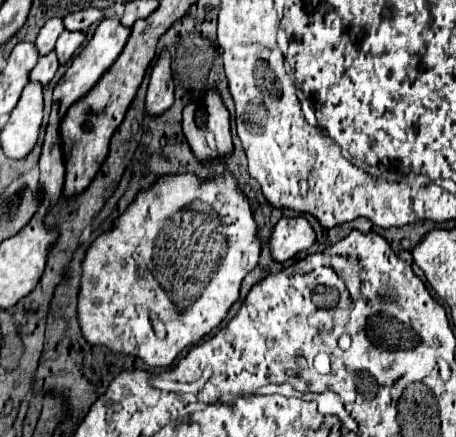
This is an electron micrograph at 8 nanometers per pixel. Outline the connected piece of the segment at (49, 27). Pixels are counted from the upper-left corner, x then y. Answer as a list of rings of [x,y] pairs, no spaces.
[[[53,17],[51,21],[47,21],[47,23],[41,27],[41,33],[39,33],[37,41],[35,41],[39,55],[47,55],[49,51],[53,51],[53,49],[55,49],[55,41],[57,41],[57,37],[59,37],[63,31],[65,31],[63,19]]]

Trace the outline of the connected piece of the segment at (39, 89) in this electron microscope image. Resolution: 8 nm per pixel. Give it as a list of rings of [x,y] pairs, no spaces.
[[[27,83],[17,107],[11,111],[7,125],[1,131],[1,145],[9,159],[25,157],[39,137],[43,119],[43,85]]]

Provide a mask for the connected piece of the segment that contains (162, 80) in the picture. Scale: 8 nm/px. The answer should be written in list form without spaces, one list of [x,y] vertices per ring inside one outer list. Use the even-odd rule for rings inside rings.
[[[163,49],[149,81],[149,91],[147,91],[147,113],[149,115],[159,115],[167,111],[173,105],[173,69],[171,69],[171,51]]]

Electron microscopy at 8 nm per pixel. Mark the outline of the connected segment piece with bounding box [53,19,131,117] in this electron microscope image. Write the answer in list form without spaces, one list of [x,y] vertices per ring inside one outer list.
[[[103,19],[99,23],[99,27],[95,29],[95,35],[91,37],[91,41],[85,45],[85,49],[73,59],[71,67],[67,69],[67,73],[59,79],[59,83],[53,89],[53,103],[59,103],[59,115],[63,117],[67,113],[67,109],[77,103],[79,99],[83,99],[95,85],[97,81],[103,77],[103,73],[117,61],[117,57],[121,55],[127,39],[129,39],[131,29],[123,27],[119,23],[119,19]]]

